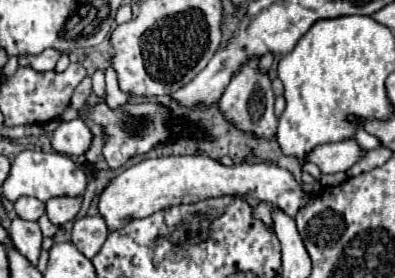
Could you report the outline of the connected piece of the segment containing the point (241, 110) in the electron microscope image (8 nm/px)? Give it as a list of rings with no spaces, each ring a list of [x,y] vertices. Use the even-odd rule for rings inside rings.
[[[249,58],[233,74],[229,86],[225,88],[225,92],[219,100],[219,108],[225,114],[225,118],[235,122],[241,130],[271,138],[277,132],[277,118],[273,114],[273,102],[275,102],[275,94],[273,94],[273,88],[271,88],[269,74],[259,70],[259,58]]]

